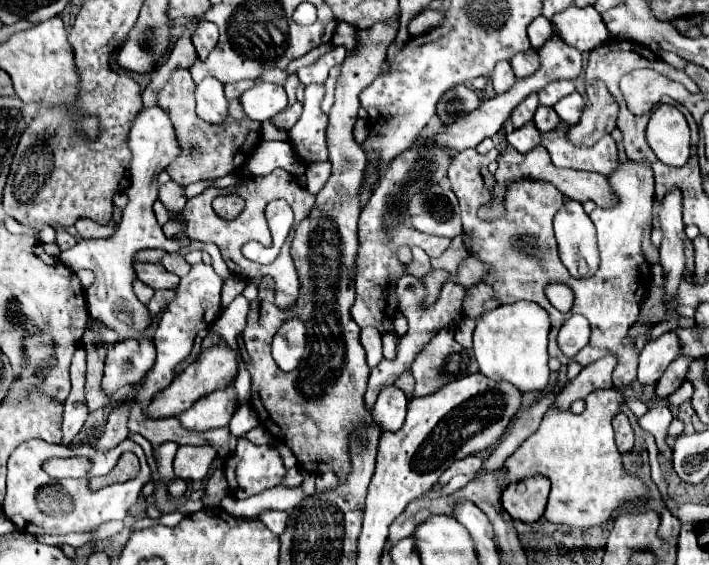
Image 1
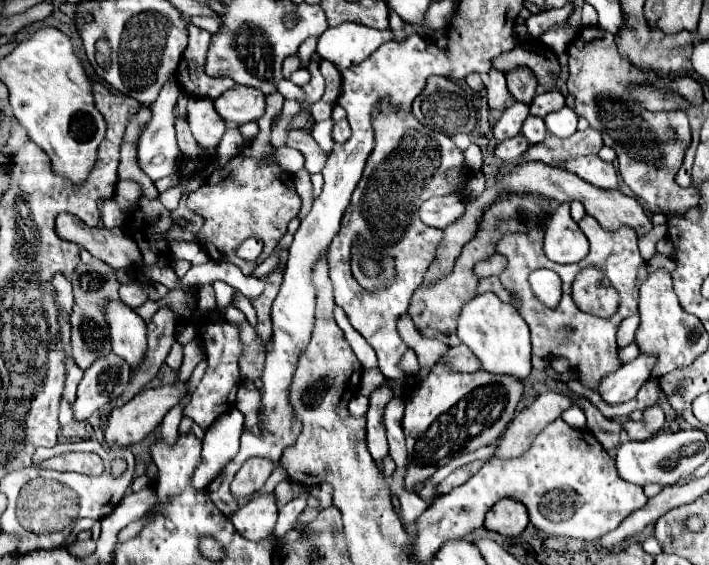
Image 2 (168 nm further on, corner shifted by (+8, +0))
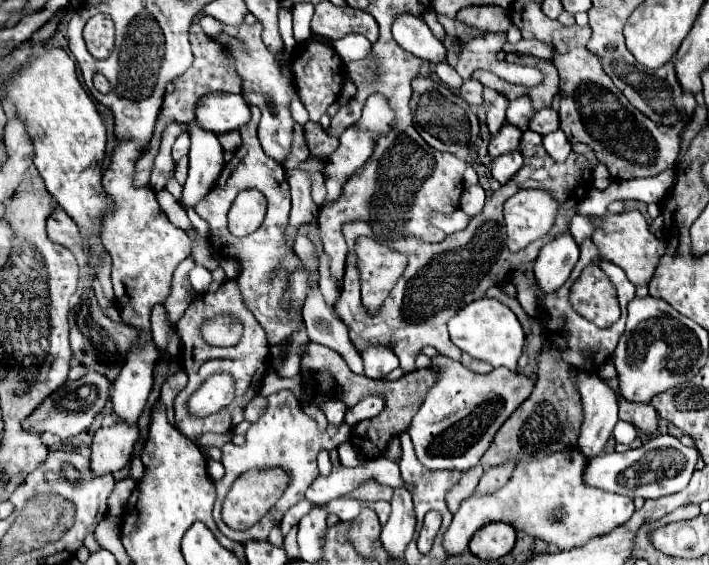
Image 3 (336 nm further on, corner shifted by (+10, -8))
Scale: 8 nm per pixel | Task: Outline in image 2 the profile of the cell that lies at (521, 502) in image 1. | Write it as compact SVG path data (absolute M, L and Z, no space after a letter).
M499 499L491 511L487 511L485 527L491 531L497 531L507 537L519 535L529 525L527 507L515 499Z

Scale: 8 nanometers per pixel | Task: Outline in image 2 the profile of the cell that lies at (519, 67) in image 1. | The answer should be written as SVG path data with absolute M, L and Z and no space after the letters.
M515 67L515 69L507 71L507 87L517 101L531 103L531 99L535 97L535 91L537 91L535 73L529 67Z

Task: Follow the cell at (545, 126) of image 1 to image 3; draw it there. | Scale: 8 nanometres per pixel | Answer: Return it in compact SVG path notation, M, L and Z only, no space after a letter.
M525 131L523 137L521 137L521 145L519 145L521 155L523 155L523 157L535 155L535 153L539 151L539 147L541 147L541 141L543 141L543 137L537 135L535 131Z

